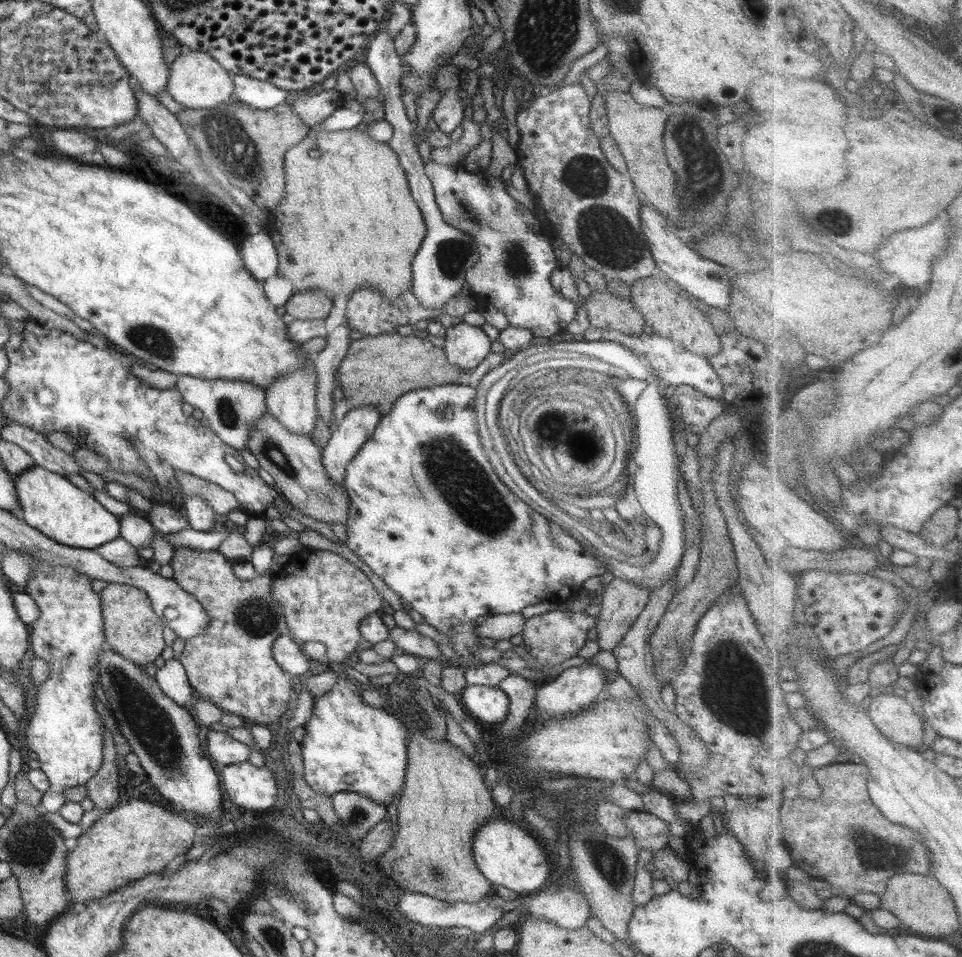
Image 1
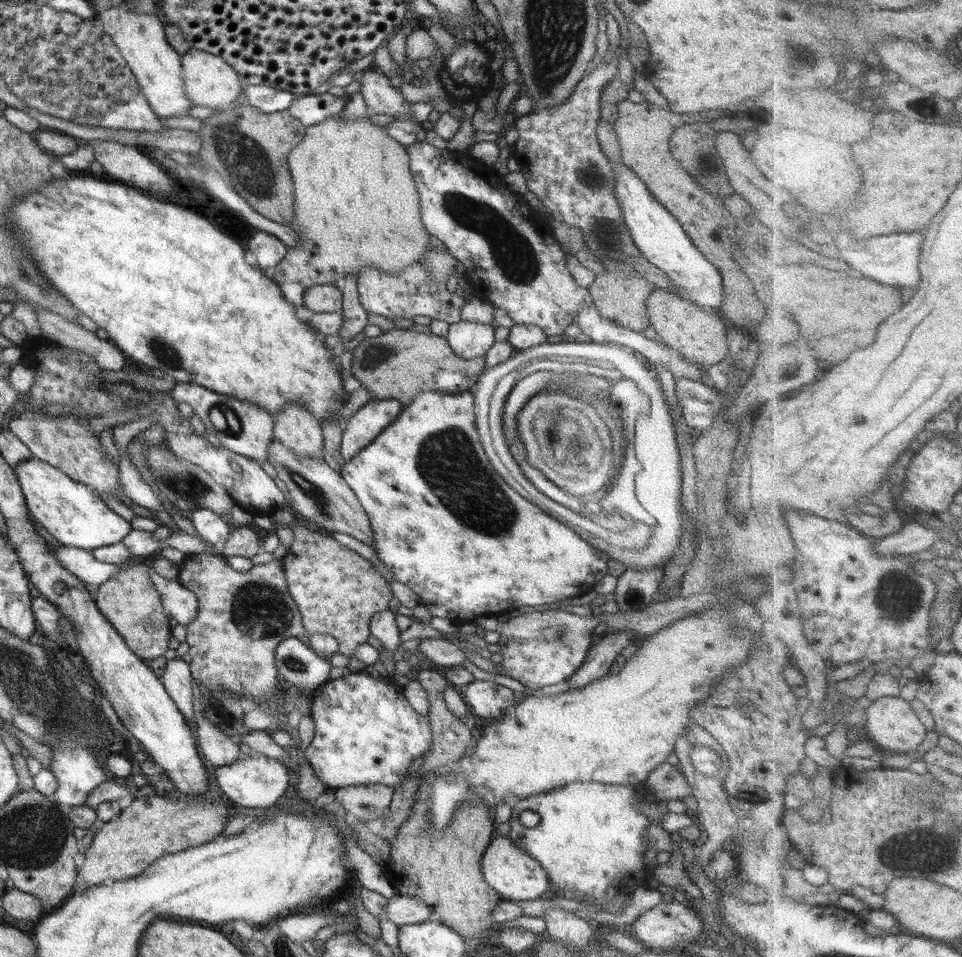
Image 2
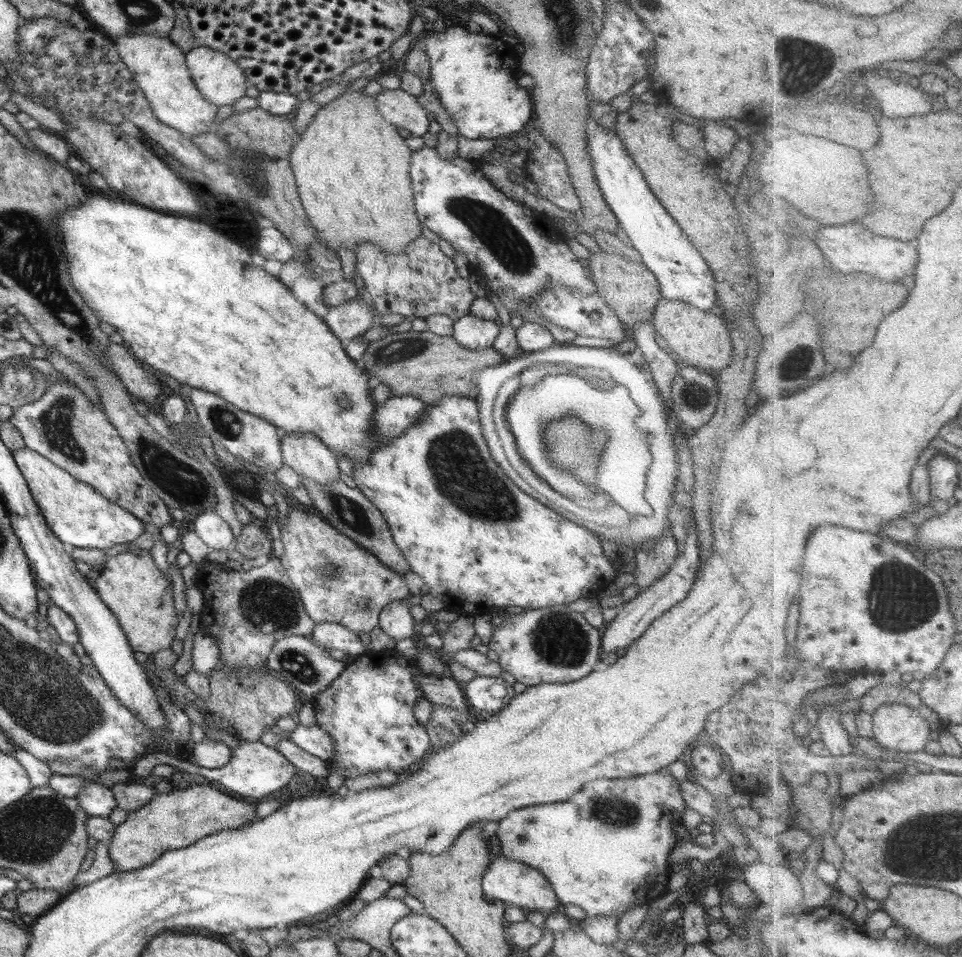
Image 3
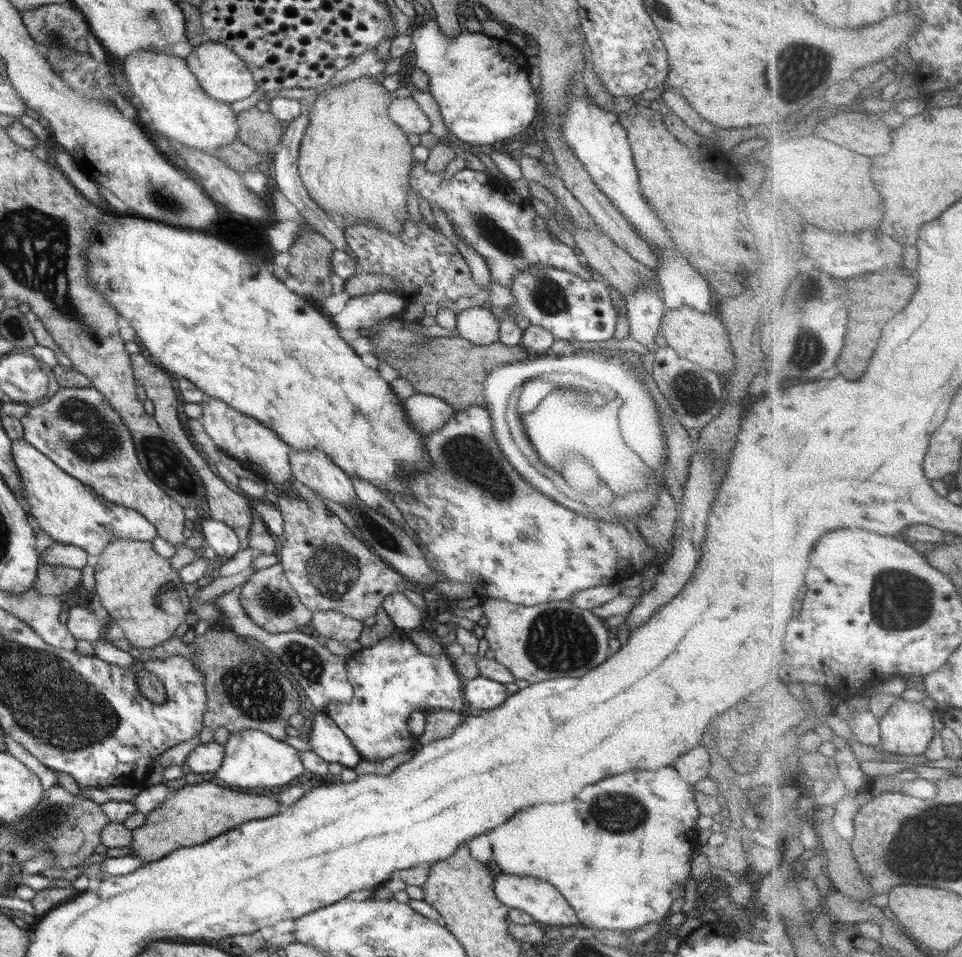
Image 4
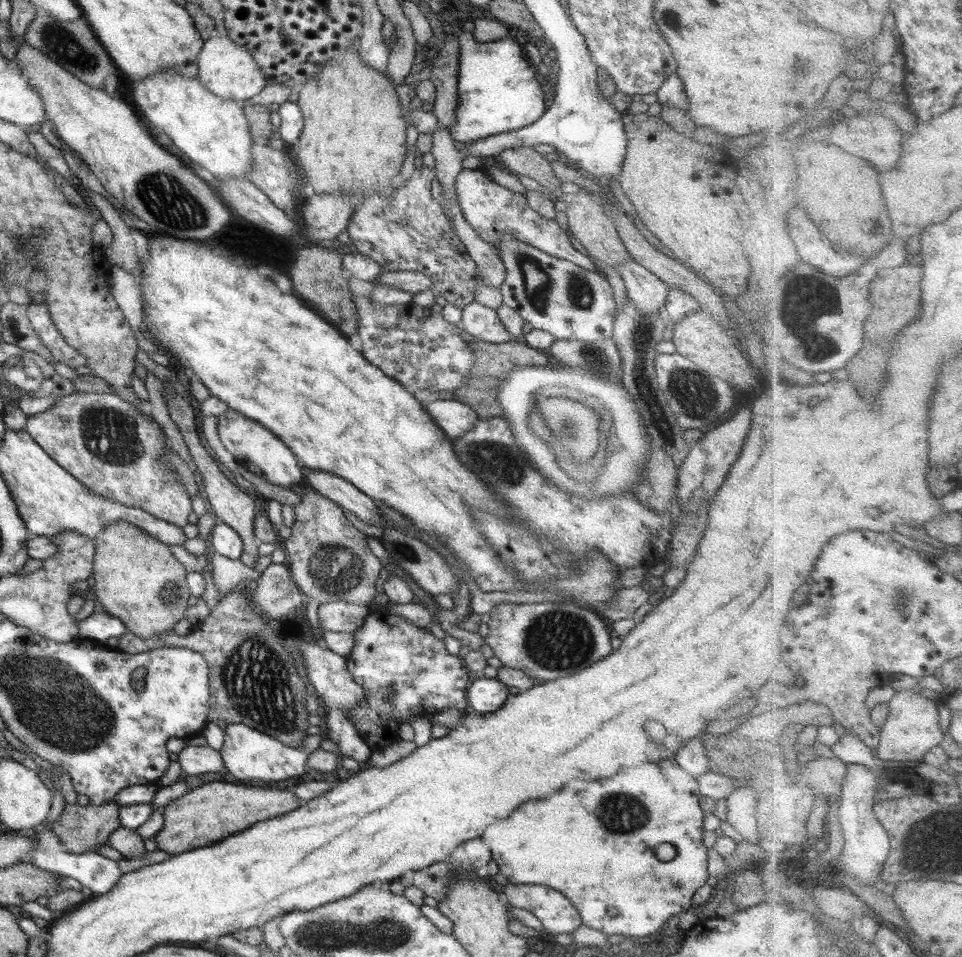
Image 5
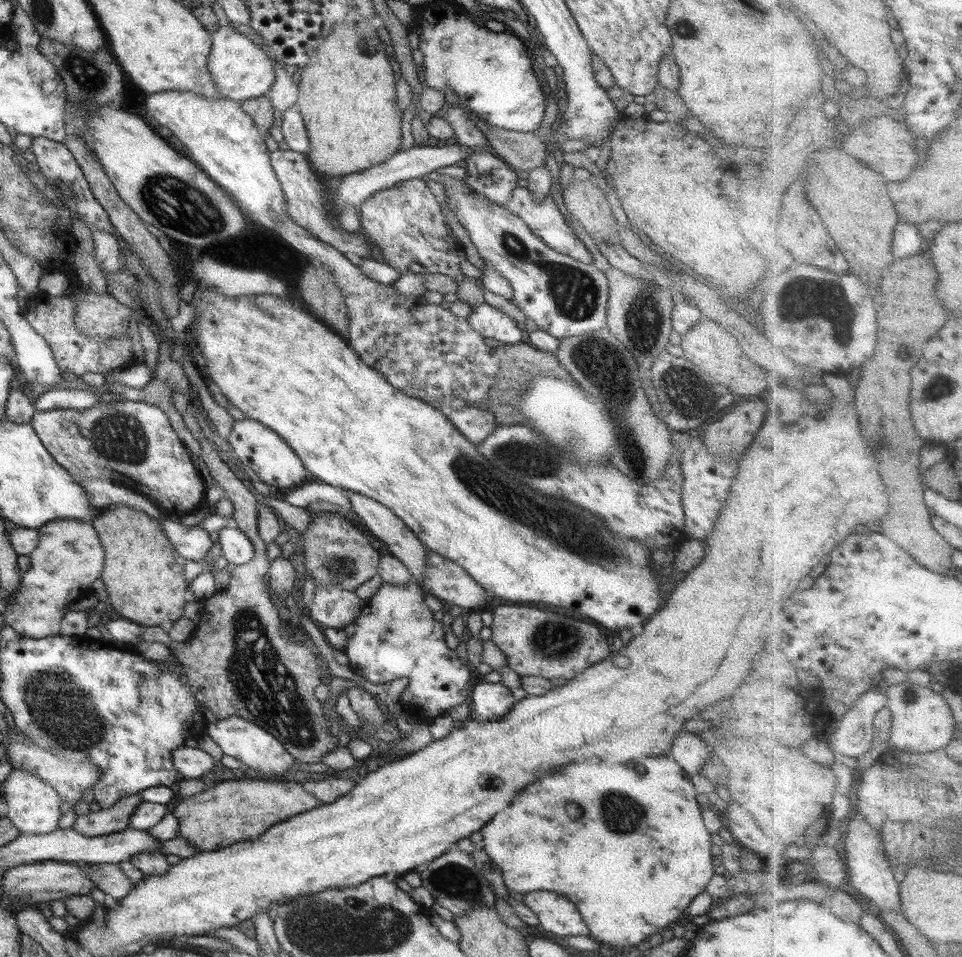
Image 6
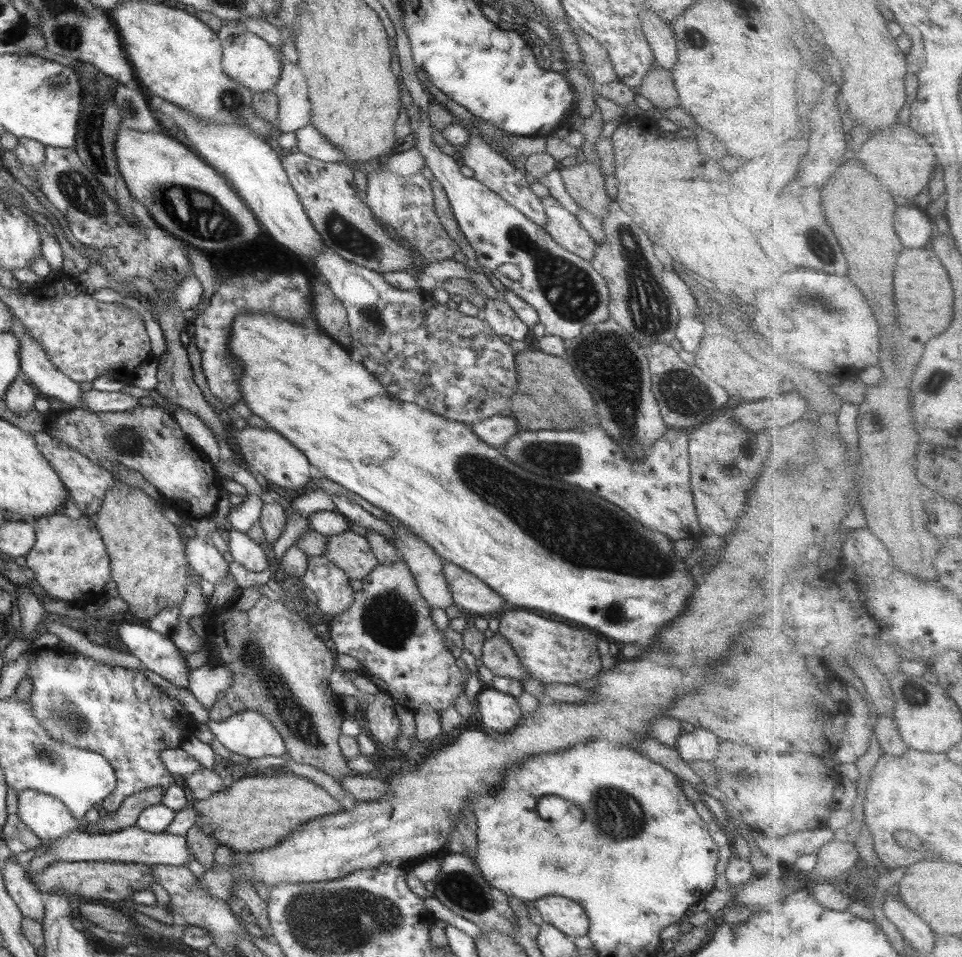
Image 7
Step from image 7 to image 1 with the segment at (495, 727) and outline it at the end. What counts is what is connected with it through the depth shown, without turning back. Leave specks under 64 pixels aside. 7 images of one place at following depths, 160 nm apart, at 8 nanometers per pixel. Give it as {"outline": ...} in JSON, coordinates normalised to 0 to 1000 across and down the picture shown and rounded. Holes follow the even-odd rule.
{"outline":[[[485,716],[480,725],[484,744],[497,753],[523,755],[529,746],[529,730],[517,718]]]}

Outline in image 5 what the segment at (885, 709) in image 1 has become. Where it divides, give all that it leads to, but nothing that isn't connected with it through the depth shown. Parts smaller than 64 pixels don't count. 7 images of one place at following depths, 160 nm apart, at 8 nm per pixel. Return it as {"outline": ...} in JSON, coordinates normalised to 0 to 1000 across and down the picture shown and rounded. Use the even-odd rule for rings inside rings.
{"outline":[[[955,720],[935,723],[926,732],[926,748],[918,762],[918,775],[912,789],[928,796],[959,795],[966,784],[981,775],[983,766],[977,759],[977,740],[974,731],[967,731],[955,724]]]}

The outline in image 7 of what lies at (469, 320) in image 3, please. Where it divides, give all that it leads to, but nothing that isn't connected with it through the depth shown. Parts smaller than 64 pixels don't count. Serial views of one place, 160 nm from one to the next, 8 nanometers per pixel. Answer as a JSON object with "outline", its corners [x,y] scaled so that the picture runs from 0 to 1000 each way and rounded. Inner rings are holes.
{"outline":[[[523,307],[518,312],[505,311],[500,331],[509,340],[514,349],[529,356],[543,357],[549,351],[550,341],[524,315]]]}

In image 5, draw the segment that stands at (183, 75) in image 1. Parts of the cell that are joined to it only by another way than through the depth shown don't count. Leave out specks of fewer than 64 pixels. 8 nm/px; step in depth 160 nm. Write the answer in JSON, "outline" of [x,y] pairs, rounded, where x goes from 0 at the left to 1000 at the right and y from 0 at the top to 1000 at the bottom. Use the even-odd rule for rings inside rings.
{"outline":[[[226,33],[222,39],[212,43],[205,61],[205,83],[220,98],[233,104],[251,107],[266,100],[274,94],[275,79],[262,57],[252,48],[247,48],[231,33]]]}

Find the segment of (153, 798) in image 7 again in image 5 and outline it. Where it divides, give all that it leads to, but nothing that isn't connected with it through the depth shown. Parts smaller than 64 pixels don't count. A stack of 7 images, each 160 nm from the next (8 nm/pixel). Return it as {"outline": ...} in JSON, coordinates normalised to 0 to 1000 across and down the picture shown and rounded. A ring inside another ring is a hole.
{"outline":[[[69,837],[64,851],[51,863],[51,866],[62,877],[65,887],[73,892],[87,892],[109,882],[114,871],[126,864],[124,844],[124,840],[119,837],[103,841],[91,839],[88,842],[82,839],[73,840]]]}

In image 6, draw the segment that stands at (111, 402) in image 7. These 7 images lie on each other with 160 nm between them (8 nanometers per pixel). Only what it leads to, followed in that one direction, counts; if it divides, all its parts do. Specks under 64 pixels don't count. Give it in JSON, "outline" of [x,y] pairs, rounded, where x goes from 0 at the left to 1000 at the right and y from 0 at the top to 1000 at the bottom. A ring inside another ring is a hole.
{"outline":[[[56,406],[34,417],[37,429],[48,431],[52,427],[85,428],[102,422],[104,418],[98,409],[88,406]]]}

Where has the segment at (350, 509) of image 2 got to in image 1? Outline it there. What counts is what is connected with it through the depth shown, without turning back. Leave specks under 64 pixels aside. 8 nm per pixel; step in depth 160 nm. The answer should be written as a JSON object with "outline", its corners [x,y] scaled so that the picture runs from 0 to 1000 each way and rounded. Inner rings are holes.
{"outline":[[[281,429],[268,436],[259,451],[258,470],[270,487],[285,499],[285,509],[299,526],[314,537],[342,546],[360,545],[363,536],[363,518],[356,506],[342,499],[335,485],[334,468],[323,458],[302,452]]]}

